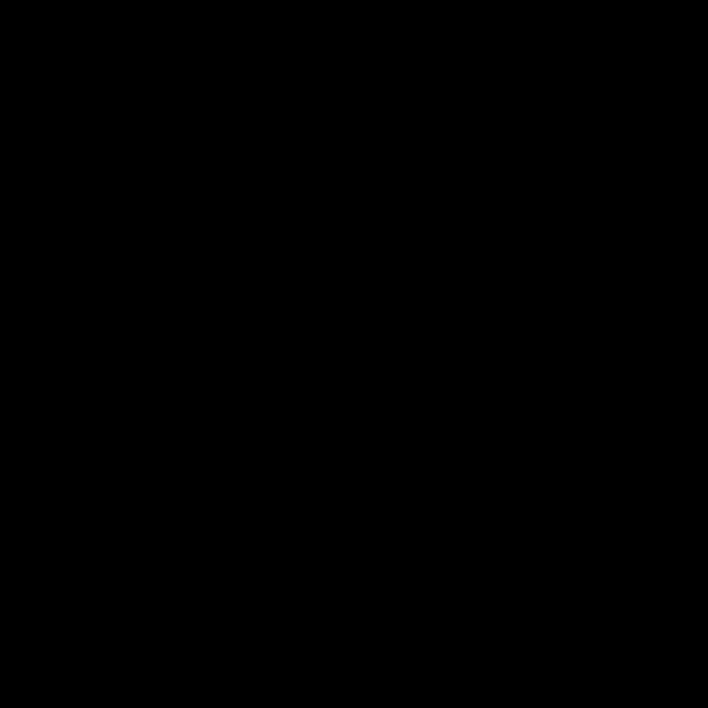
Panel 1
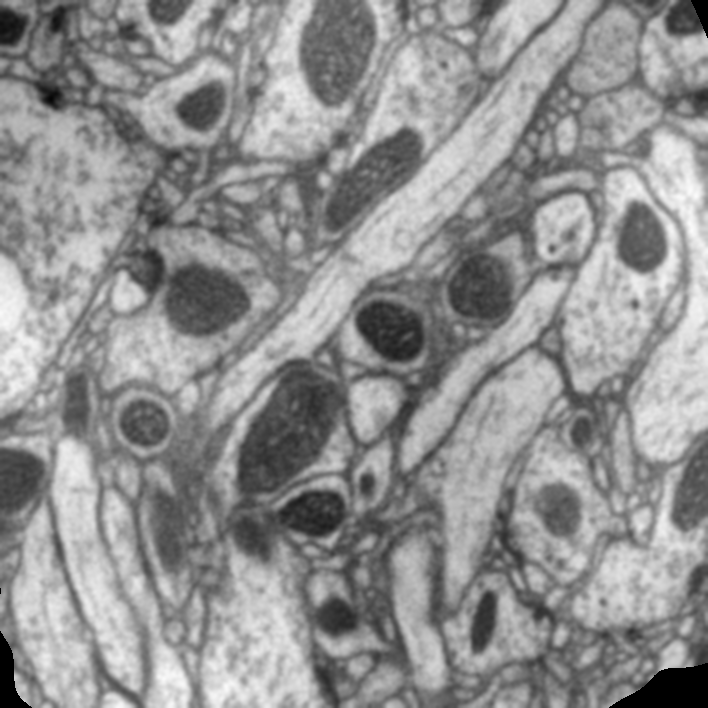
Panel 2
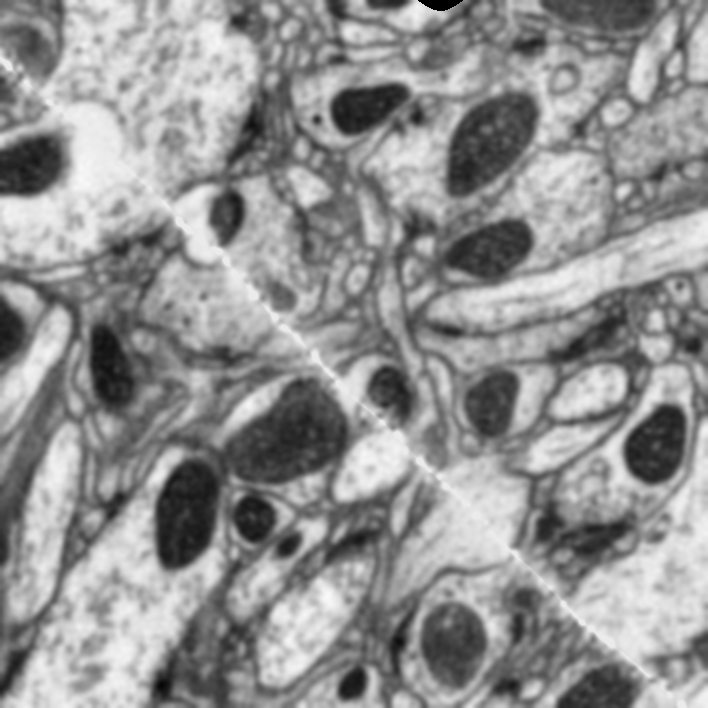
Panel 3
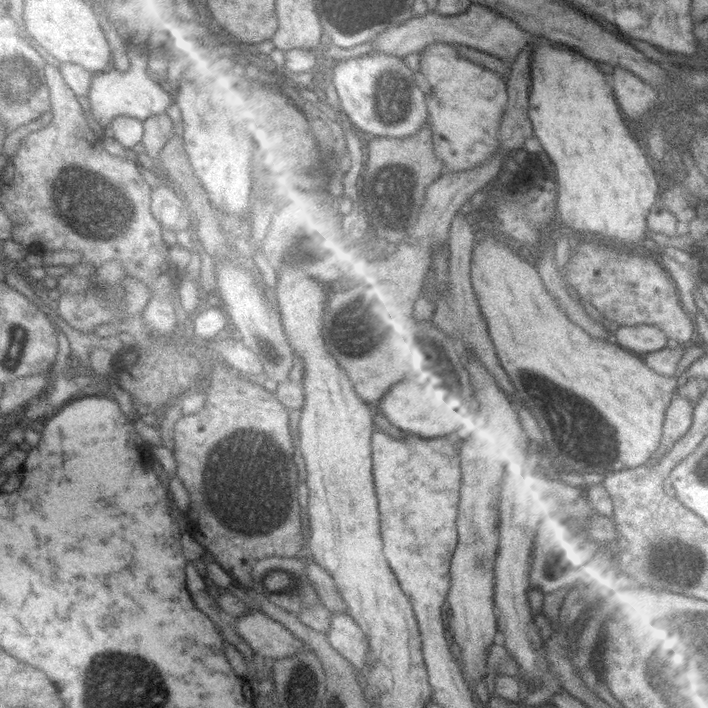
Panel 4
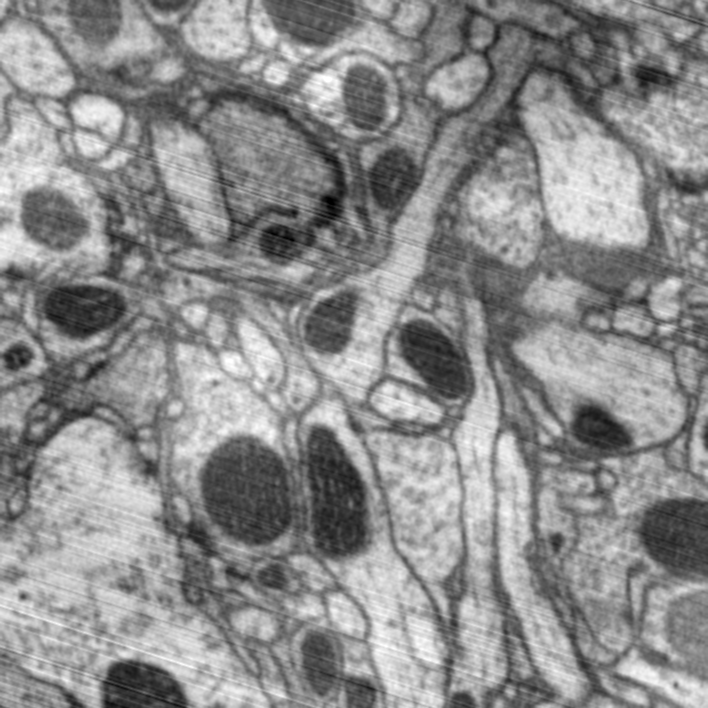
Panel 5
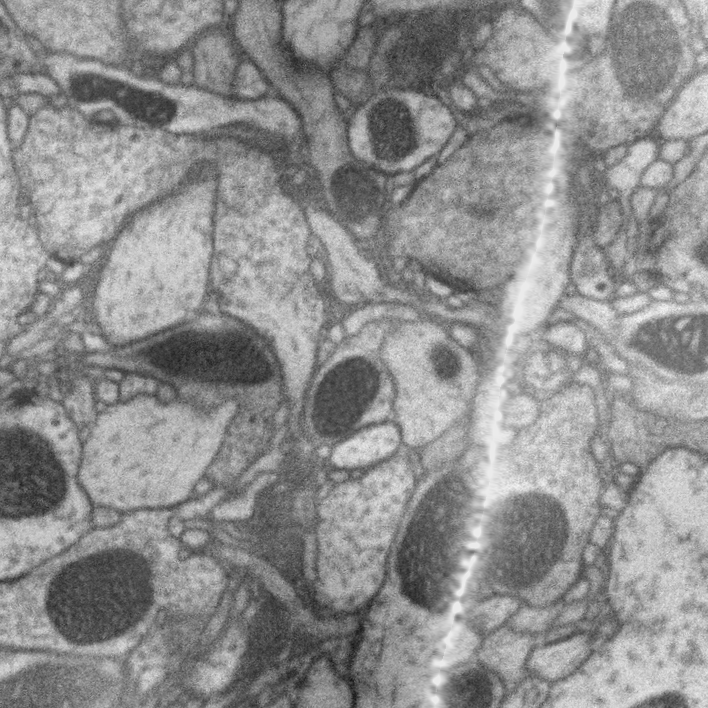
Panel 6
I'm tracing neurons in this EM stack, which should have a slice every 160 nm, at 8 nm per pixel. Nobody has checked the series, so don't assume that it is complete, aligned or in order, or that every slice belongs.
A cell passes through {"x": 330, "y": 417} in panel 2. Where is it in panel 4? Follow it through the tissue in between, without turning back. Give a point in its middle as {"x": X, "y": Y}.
{"x": 417, "y": 484}

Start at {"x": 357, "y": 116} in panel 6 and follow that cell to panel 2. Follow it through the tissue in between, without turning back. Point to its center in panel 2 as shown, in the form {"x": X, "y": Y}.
{"x": 563, "y": 226}

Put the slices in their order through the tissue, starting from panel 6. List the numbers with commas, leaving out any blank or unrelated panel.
6, 5, 4, 2, 3

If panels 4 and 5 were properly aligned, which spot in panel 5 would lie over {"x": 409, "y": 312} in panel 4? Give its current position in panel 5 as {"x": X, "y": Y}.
{"x": 408, "y": 312}

